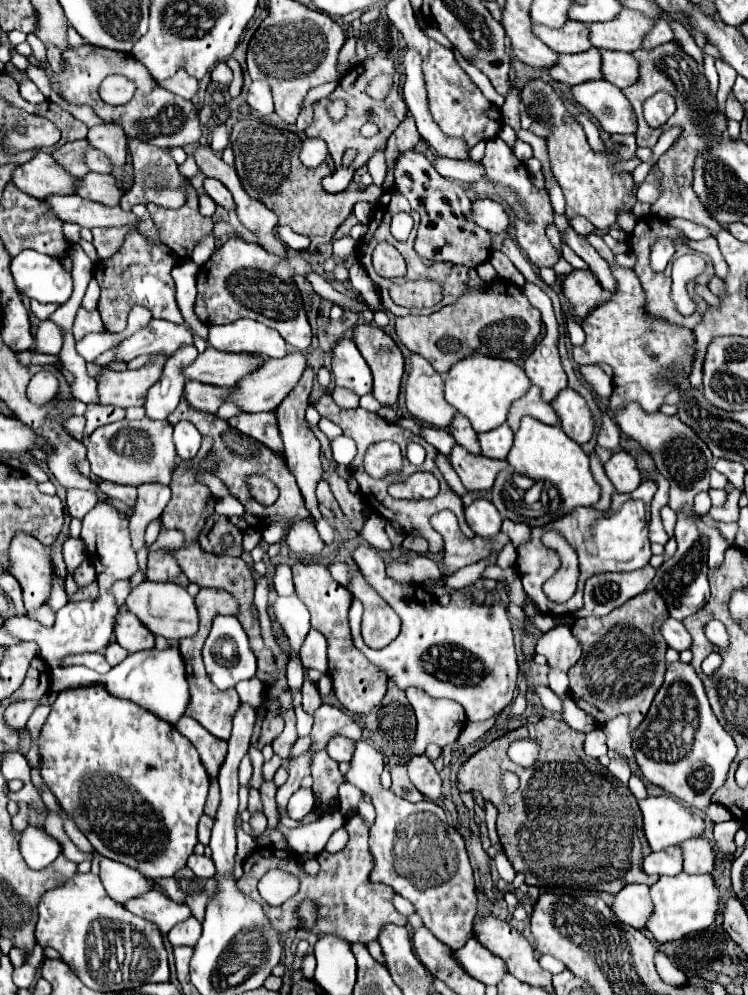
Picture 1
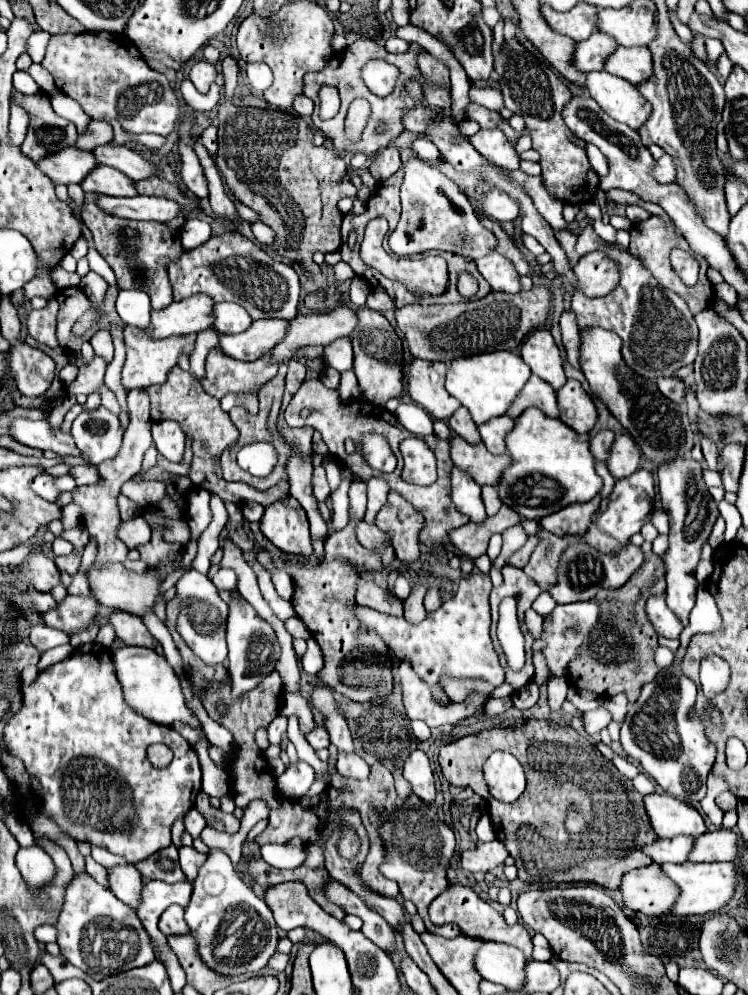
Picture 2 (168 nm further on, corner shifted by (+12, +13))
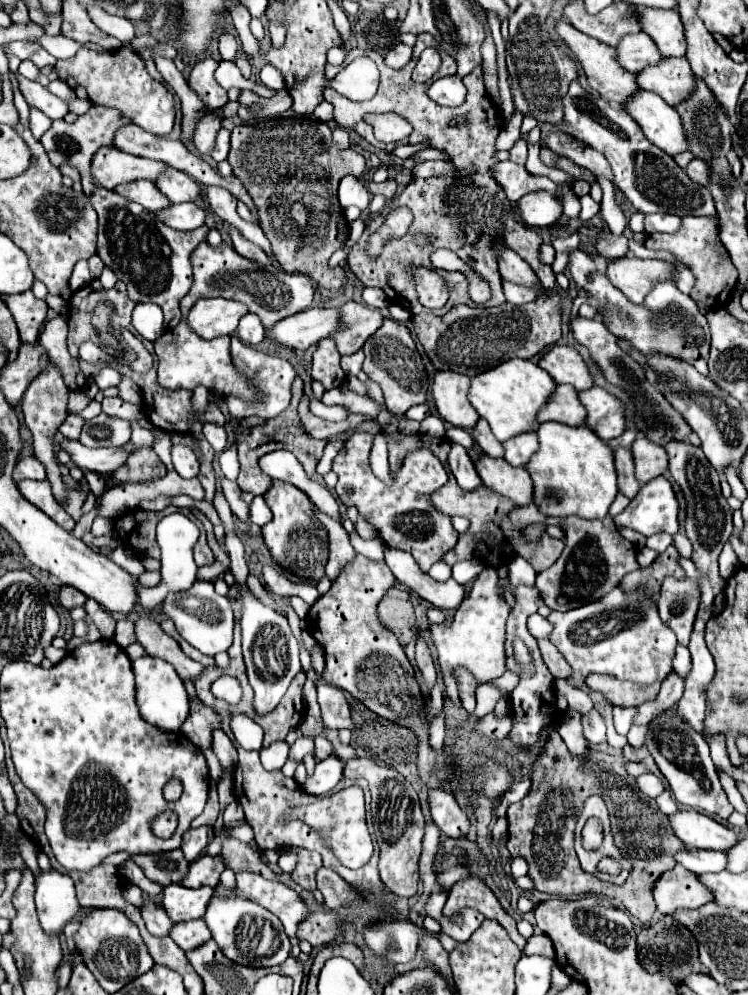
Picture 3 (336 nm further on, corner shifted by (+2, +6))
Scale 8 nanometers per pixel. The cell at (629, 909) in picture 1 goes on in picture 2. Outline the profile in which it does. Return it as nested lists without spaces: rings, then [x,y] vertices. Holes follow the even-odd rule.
[[[650,864],[628,872],[622,880],[622,898],[624,904],[636,912],[648,916],[670,914],[680,888],[662,872],[660,864]]]

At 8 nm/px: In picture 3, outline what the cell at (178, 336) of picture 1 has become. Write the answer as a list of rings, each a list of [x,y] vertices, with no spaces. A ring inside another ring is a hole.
[[[200,299],[188,313],[186,325],[202,339],[232,335],[248,309],[232,299]]]

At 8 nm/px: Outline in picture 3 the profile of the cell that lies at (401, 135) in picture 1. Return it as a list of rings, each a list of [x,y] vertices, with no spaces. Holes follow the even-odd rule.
[[[386,179],[384,183],[370,183],[370,185],[368,185],[368,189],[370,189],[370,193],[372,193],[372,195],[378,195],[378,193],[386,195],[386,197],[388,197],[388,201],[390,201],[390,199],[396,195],[398,183],[396,183],[396,179]]]

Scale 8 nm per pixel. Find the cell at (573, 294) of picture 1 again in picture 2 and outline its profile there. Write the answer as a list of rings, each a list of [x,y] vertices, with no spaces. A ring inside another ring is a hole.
[[[590,252],[574,266],[574,274],[586,296],[606,296],[620,282],[620,266],[604,252]]]

